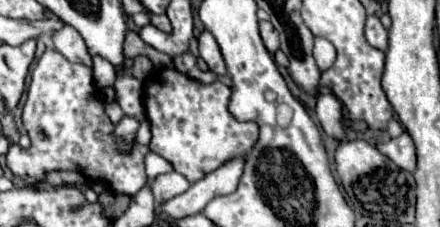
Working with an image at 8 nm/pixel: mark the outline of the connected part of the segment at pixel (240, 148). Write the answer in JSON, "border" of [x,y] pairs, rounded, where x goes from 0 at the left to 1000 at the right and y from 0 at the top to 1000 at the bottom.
{"border":[[[355,304],[355,313],[345,313],[345,330],[332,357],[327,419],[332,419],[327,463],[332,463],[345,590],[339,652],[364,692],[373,692],[377,709],[384,709],[393,744],[405,762],[414,762],[434,811],[459,789],[459,780],[468,780],[473,762],[491,753],[509,718],[518,718],[536,692],[564,700],[564,683],[573,674],[586,568],[573,542],[536,533],[518,498],[523,383],[505,374],[500,357],[491,357],[482,374],[464,374],[445,348],[432,348],[432,339],[414,330],[400,304]]]}

